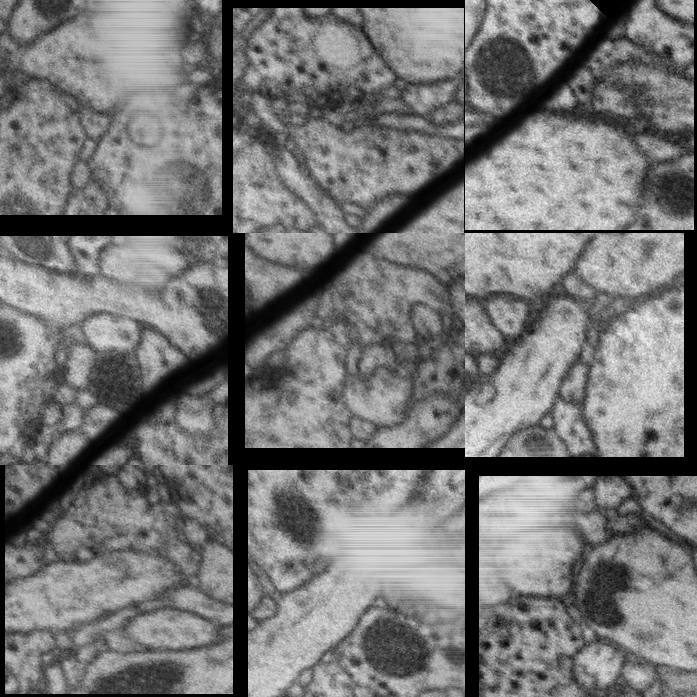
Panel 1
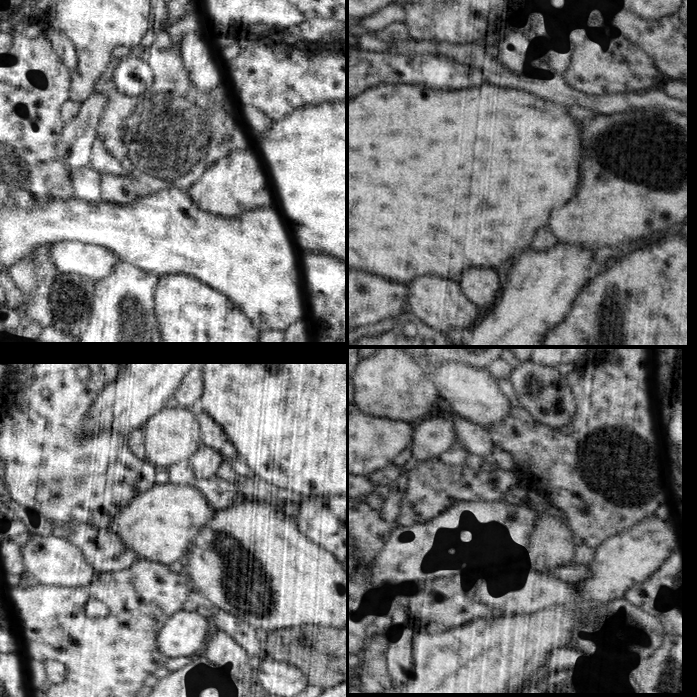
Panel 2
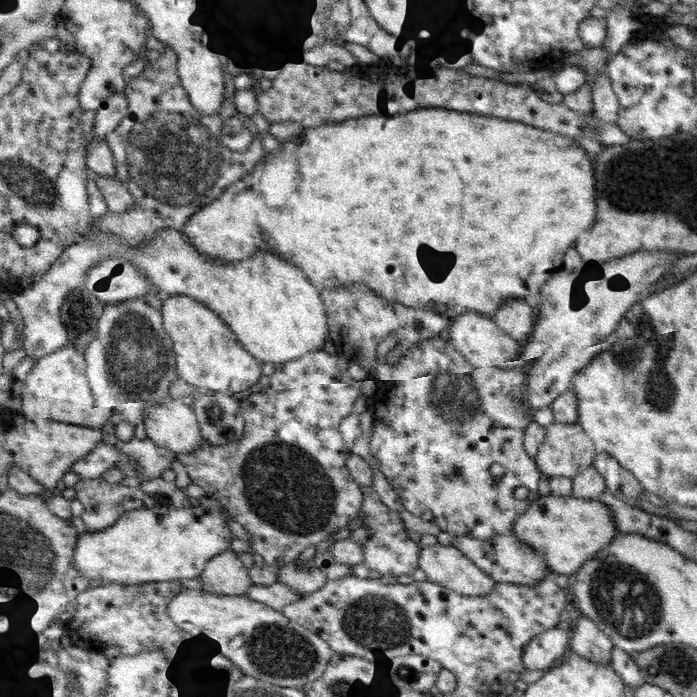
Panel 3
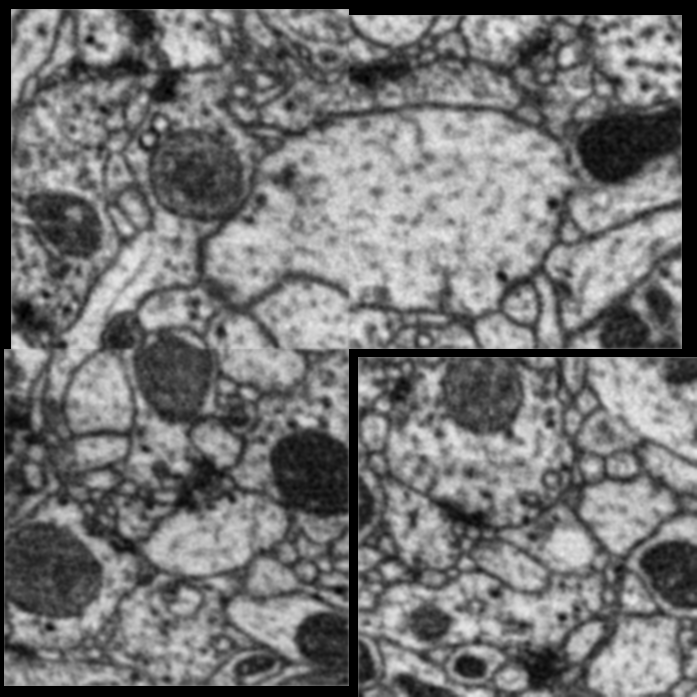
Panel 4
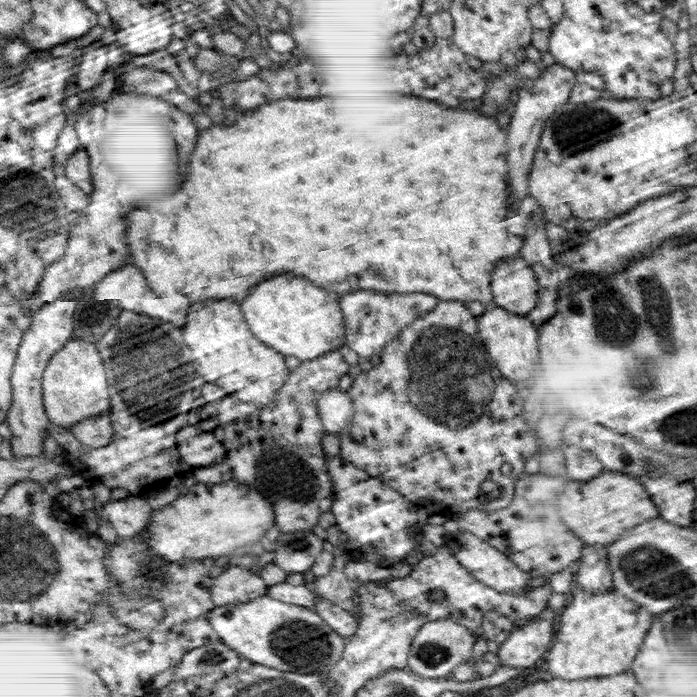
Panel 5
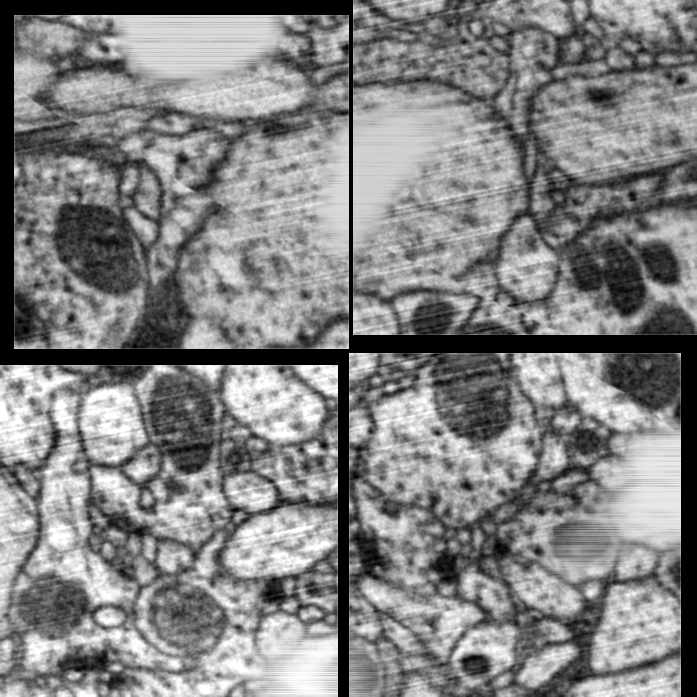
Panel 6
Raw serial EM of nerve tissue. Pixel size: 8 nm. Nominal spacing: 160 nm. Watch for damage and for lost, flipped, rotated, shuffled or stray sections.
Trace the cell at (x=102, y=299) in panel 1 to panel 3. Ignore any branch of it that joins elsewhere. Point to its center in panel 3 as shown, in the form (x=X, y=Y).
(x=272, y=306)

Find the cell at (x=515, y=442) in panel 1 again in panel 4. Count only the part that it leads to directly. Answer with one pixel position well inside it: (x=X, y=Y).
(x=602, y=433)

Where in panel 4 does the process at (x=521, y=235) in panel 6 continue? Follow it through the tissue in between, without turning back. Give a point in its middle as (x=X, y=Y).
(x=522, y=305)

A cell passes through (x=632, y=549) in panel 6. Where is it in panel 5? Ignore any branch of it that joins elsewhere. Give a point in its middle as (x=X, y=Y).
(x=594, y=576)

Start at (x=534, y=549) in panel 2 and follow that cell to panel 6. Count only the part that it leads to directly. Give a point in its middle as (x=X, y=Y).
(x=280, y=634)

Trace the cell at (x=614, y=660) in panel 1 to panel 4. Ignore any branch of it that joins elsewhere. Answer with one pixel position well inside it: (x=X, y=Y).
(x=583, y=641)

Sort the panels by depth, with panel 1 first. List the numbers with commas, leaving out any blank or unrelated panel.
1, 2, 3, 4, 5, 6

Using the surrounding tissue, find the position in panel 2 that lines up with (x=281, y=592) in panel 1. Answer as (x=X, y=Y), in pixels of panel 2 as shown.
(x=591, y=537)

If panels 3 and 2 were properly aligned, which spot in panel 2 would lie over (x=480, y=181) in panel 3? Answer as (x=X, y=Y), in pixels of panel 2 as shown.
(x=439, y=154)

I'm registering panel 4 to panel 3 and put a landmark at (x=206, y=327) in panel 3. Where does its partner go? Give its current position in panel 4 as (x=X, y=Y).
(x=243, y=338)

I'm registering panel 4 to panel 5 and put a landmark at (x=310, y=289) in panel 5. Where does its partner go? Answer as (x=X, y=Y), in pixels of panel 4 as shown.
(x=342, y=308)

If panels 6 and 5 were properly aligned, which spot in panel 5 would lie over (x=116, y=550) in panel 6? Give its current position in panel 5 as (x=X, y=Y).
(x=80, y=509)

